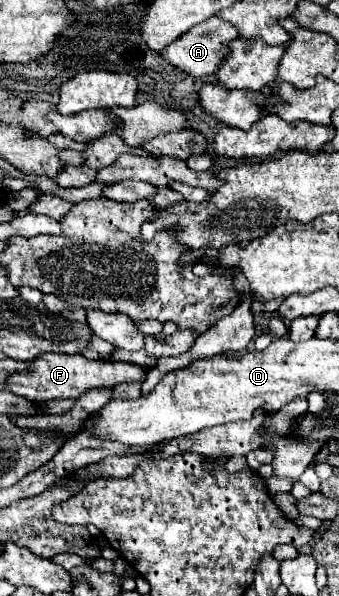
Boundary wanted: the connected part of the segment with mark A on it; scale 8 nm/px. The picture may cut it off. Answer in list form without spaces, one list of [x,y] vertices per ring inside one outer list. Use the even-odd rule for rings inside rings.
[[[211,17],[211,19],[195,25],[195,27],[189,29],[187,33],[183,33],[183,37],[175,39],[175,41],[173,41],[167,49],[163,49],[161,53],[163,53],[163,57],[165,57],[171,65],[183,69],[185,73],[189,73],[189,75],[193,75],[193,77],[205,77],[205,75],[211,75],[211,73],[215,73],[215,71],[219,69],[221,61],[229,55],[227,45],[229,45],[233,39],[237,39],[237,37],[239,37],[239,31],[237,31],[231,23],[223,21],[221,17]]]

